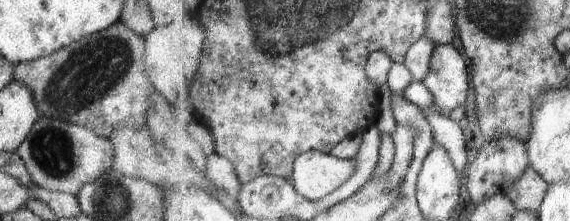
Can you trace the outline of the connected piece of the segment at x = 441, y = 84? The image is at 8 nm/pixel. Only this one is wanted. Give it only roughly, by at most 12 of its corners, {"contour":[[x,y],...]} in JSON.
{"contour":[[437,47],[424,83],[448,115],[469,98],[465,56]]}

